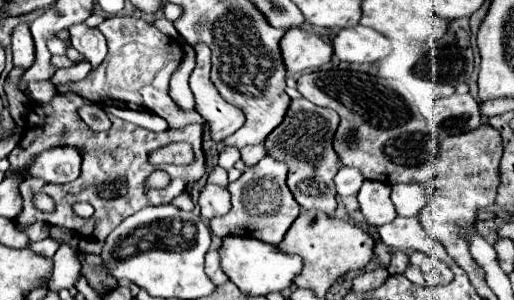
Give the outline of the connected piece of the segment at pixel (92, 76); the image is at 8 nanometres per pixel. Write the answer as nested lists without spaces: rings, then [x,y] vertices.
[[[111,17],[97,29],[107,37],[107,57],[99,67],[89,71],[83,81],[57,85],[59,93],[77,93],[87,101],[113,105],[119,109],[149,111],[163,117],[169,127],[185,127],[191,123],[203,125],[203,117],[197,111],[183,111],[169,97],[169,77],[183,61],[183,47],[179,41],[169,39],[157,27],[139,17]]]

